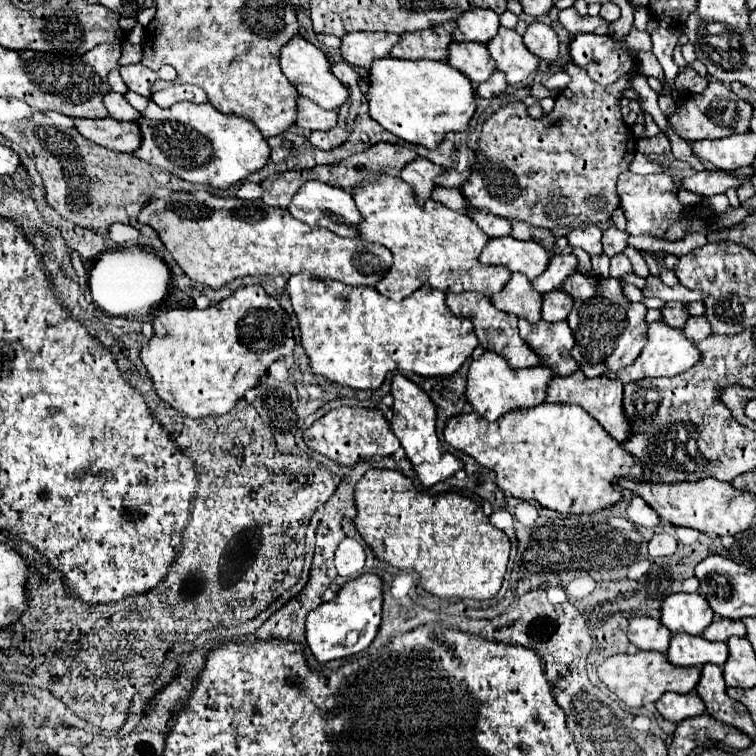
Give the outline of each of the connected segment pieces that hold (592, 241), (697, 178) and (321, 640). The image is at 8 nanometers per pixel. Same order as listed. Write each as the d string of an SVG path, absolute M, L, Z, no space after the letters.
M580 224L578 228L574 228L572 232L566 234L570 246L584 248L590 256L602 254L600 236L602 236L602 230L598 226L594 226L594 224Z
M696 172L690 178L682 180L682 188L694 192L702 198L722 194L726 188L738 188L740 180L726 172Z
M360 574L346 582L336 598L324 602L306 616L306 644L314 658L324 664L338 658L348 658L370 646L382 622L382 580L376 574Z

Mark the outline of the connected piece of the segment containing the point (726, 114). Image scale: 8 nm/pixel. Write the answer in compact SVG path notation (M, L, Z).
M710 82L708 88L702 94L680 94L676 102L676 112L668 116L668 122L672 130L688 140L702 140L702 138L726 138L732 134L748 132L748 122L752 116L752 106L738 96L734 96L732 90L728 90L720 82Z

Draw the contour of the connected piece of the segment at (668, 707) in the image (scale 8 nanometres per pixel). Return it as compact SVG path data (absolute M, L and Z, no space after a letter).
M666 692L662 698L656 702L656 710L660 716L668 722L682 722L684 718L692 718L696 714L704 714L704 702L696 692L690 694L676 694L676 692Z

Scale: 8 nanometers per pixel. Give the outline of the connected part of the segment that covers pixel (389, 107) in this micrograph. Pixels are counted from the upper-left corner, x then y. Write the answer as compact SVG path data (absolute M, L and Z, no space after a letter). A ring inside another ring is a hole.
M386 56L372 60L368 72L370 118L400 140L424 148L436 148L446 132L468 128L476 110L476 90L470 80L456 72L450 64L438 60L400 60Z

